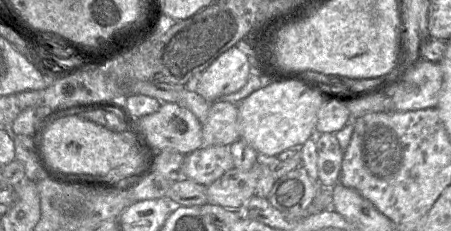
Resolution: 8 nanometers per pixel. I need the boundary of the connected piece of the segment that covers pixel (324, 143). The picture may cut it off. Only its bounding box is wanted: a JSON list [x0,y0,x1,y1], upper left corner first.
[310,131,343,186]

